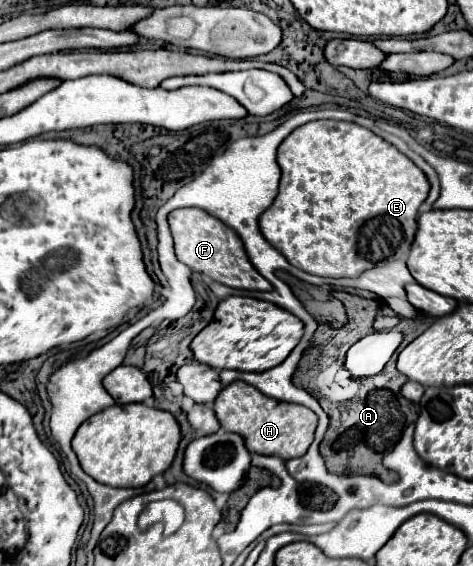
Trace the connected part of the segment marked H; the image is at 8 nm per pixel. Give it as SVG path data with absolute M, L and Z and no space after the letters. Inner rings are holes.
M241 380L225 386L219 392L213 408L221 422L221 428L227 432L241 434L245 438L247 450L251 450L251 454L279 456L283 460L303 456L307 452L307 448L311 446L313 434L317 428L317 416L313 410L303 408L299 404L273 400Z

